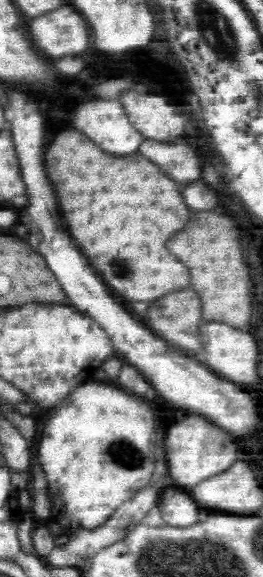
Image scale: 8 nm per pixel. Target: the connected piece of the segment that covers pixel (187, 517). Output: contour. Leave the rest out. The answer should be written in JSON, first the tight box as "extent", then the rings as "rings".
{"extent":[158,488,199,528],"rings":[[[165,488],[158,500],[164,522],[178,528],[191,527],[199,522],[198,518],[196,518],[199,506],[194,502],[190,494],[182,494],[182,492],[184,491]]]}

